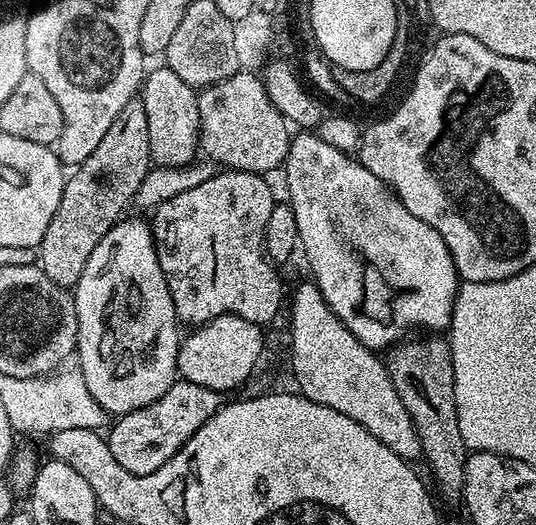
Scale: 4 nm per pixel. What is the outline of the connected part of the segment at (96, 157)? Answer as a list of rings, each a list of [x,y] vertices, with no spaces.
[[[137,96],[122,106],[94,152],[73,171],[76,172],[73,176],[71,173],[65,179],[58,210],[54,210],[54,218],[50,218],[50,226],[46,226],[46,234],[42,234],[42,242],[38,245],[38,263],[46,278],[50,278],[50,282],[60,288],[75,289],[78,278],[82,278],[82,269],[89,260],[91,251],[125,213],[124,208],[131,205],[142,179],[152,167],[149,146],[150,134],[147,129],[145,104]]]

